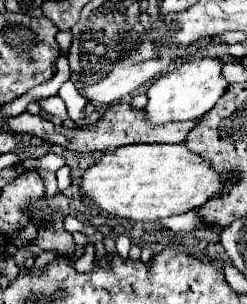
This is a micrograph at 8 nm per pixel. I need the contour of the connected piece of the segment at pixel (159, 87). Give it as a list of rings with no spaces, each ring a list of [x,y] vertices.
[[[195,57],[191,61],[185,61],[167,75],[159,77],[147,89],[147,105],[143,107],[145,119],[151,125],[199,119],[217,103],[227,85],[229,83],[221,77],[221,63],[217,61],[217,57]]]

